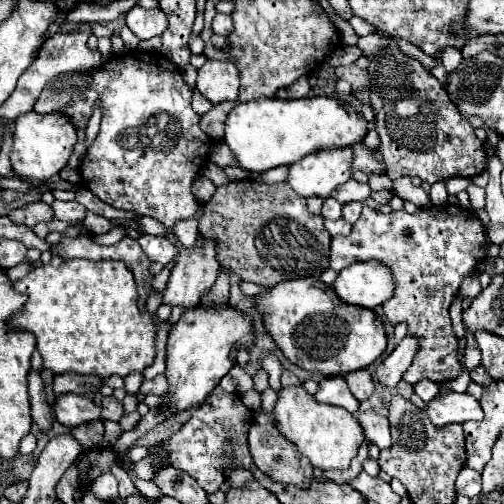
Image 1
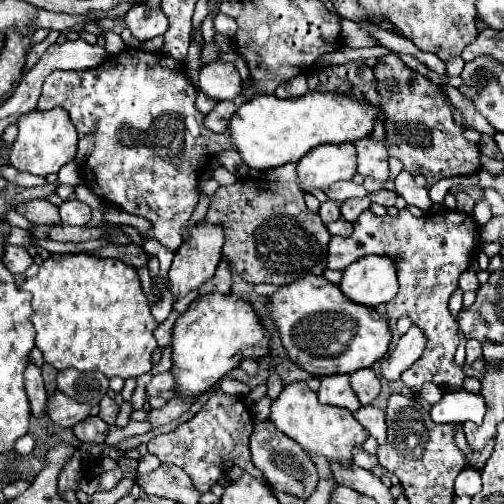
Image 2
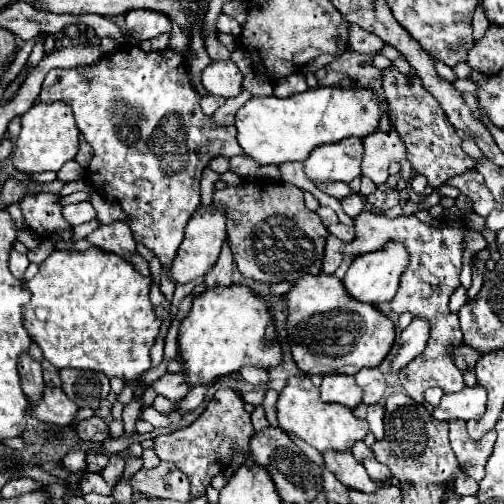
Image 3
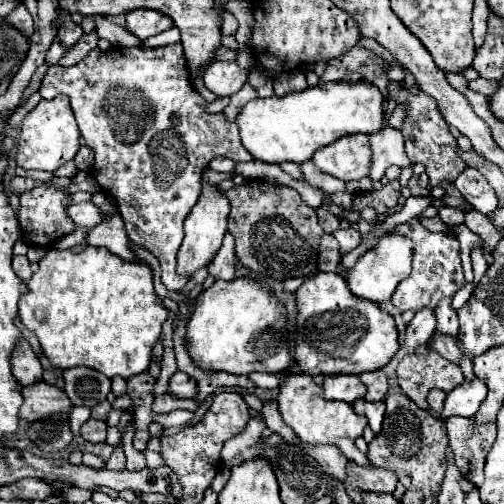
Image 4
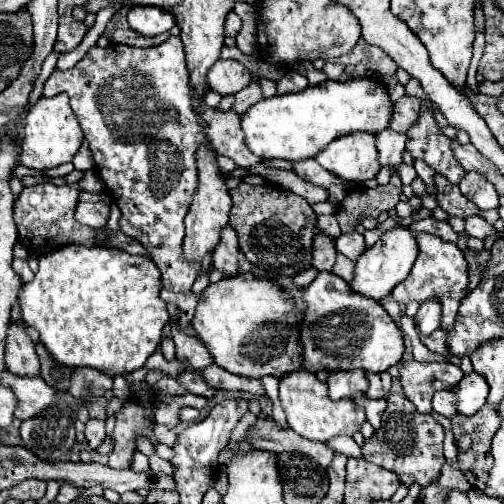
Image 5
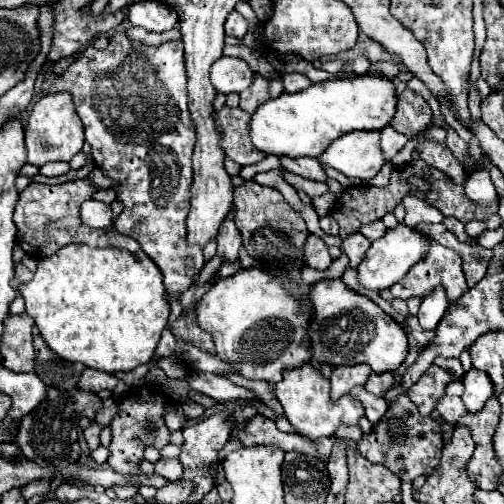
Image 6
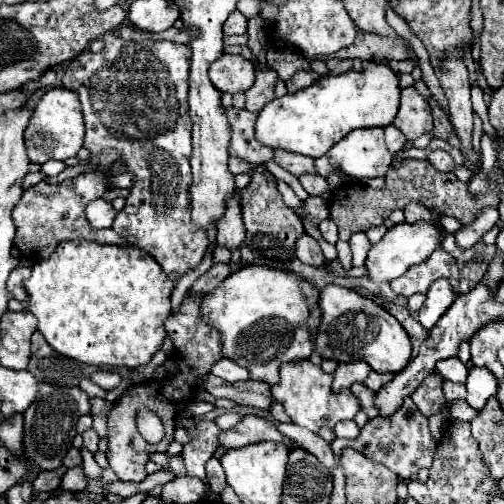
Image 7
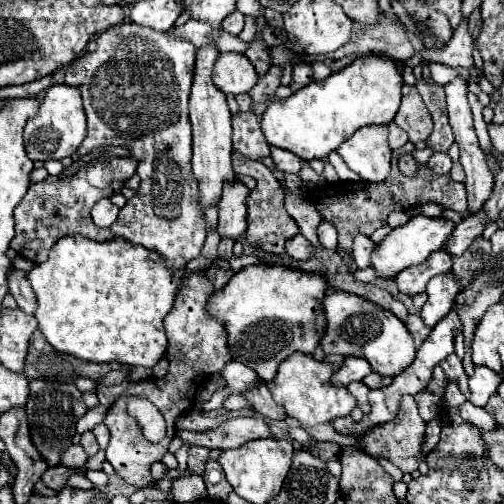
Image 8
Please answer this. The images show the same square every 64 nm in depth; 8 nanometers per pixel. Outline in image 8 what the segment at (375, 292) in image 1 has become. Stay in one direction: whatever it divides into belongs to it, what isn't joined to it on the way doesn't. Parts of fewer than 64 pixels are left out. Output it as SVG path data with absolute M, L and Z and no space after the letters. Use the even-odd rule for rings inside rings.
M414 216L404 226L394 228L372 252L372 268L382 278L396 278L404 268L422 264L436 248L442 248L452 234L454 224L444 218L428 218L428 216Z

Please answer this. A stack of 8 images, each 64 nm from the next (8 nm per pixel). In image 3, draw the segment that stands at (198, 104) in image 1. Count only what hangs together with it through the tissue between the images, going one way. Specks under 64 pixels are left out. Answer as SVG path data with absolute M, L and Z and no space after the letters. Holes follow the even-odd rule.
M206 94L206 96L202 96L202 100L200 100L200 106L202 106L202 110L204 110L208 116L212 116L212 112L216 112L216 108L220 108L222 104L224 104L224 98L212 96L212 94Z

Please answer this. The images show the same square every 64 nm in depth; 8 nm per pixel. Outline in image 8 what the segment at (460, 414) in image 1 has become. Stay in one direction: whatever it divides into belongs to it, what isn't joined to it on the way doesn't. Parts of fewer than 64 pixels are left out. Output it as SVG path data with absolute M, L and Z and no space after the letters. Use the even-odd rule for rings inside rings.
M478 366L474 370L474 376L470 376L470 402L474 406L486 406L488 398L496 392L496 388L500 386L500 380L502 376L500 374L494 374L490 368L484 368L484 366Z

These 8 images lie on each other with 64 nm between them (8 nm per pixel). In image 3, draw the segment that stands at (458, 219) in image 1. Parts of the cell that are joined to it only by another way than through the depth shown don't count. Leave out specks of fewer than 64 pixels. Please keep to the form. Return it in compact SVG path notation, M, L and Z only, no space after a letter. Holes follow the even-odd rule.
M362 210L354 220L356 236L352 242L342 242L336 236L328 236L326 240L326 254L322 270L332 274L344 258L356 258L366 252L376 252L386 248L390 242L400 242L406 246L410 254L410 266L400 276L400 288L390 302L390 308L396 316L402 312L410 312L416 318L426 318L430 322L430 340L420 356L416 357L404 372L398 374L400 384L416 402L424 402L424 390L430 386L442 388L446 394L460 392L464 388L464 378L460 368L452 360L452 348L456 342L462 342L462 332L458 326L458 316L450 312L448 300L452 292L458 288L458 276L462 270L462 254L464 254L464 234L468 226L460 218L440 218L440 226L428 226L420 222L416 216L378 216L372 212Z

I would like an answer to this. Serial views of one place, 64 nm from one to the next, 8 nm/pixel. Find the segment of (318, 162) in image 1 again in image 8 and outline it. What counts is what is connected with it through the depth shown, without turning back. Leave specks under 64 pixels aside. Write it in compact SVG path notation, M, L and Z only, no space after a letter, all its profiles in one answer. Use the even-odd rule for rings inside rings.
M364 126L364 128L356 130L346 142L342 142L336 152L342 156L346 166L352 172L356 172L358 176L362 176L364 180L382 182L390 172L390 158L392 158L392 150L390 150L386 138L388 138L386 126Z

